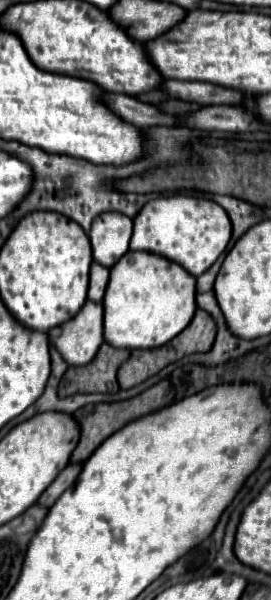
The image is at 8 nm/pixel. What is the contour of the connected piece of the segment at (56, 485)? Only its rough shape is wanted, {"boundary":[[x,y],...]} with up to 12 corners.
{"boundary":[[83,464],[69,466],[51,482],[37,504],[51,506],[77,480]]}

